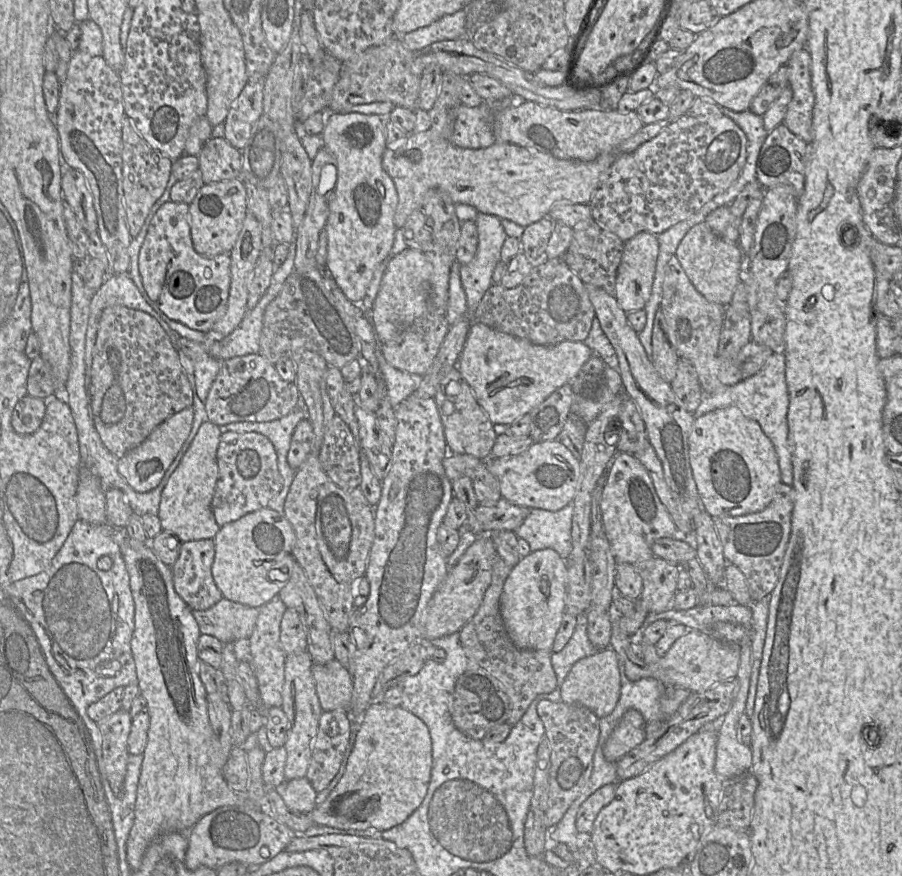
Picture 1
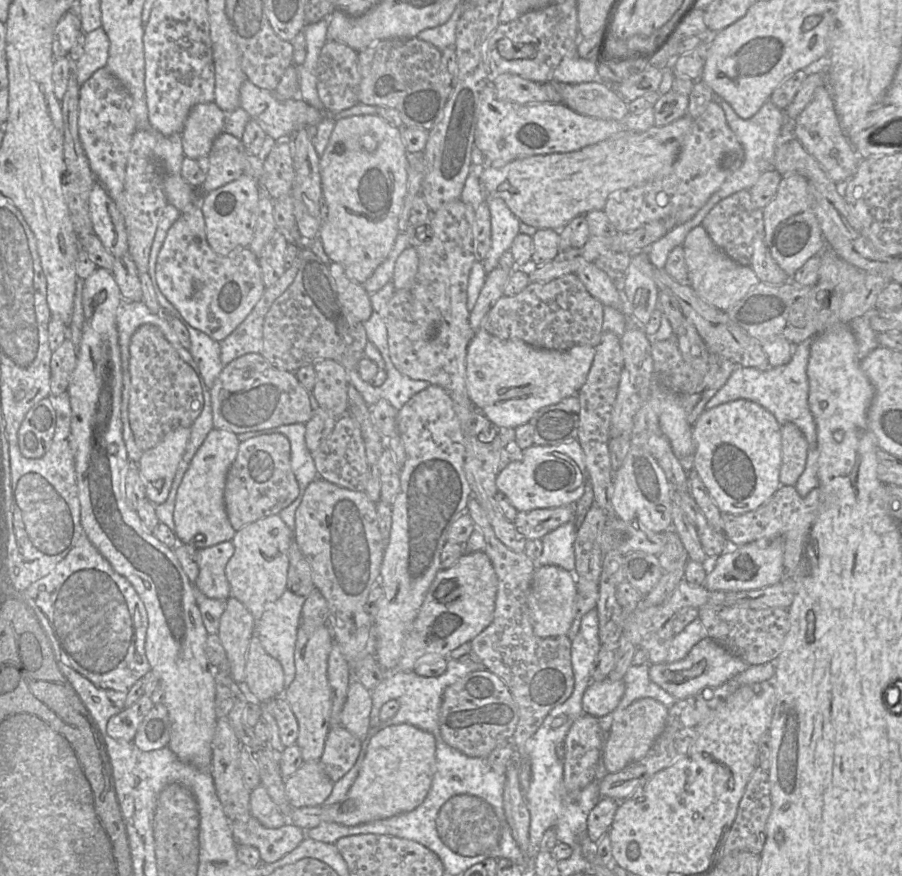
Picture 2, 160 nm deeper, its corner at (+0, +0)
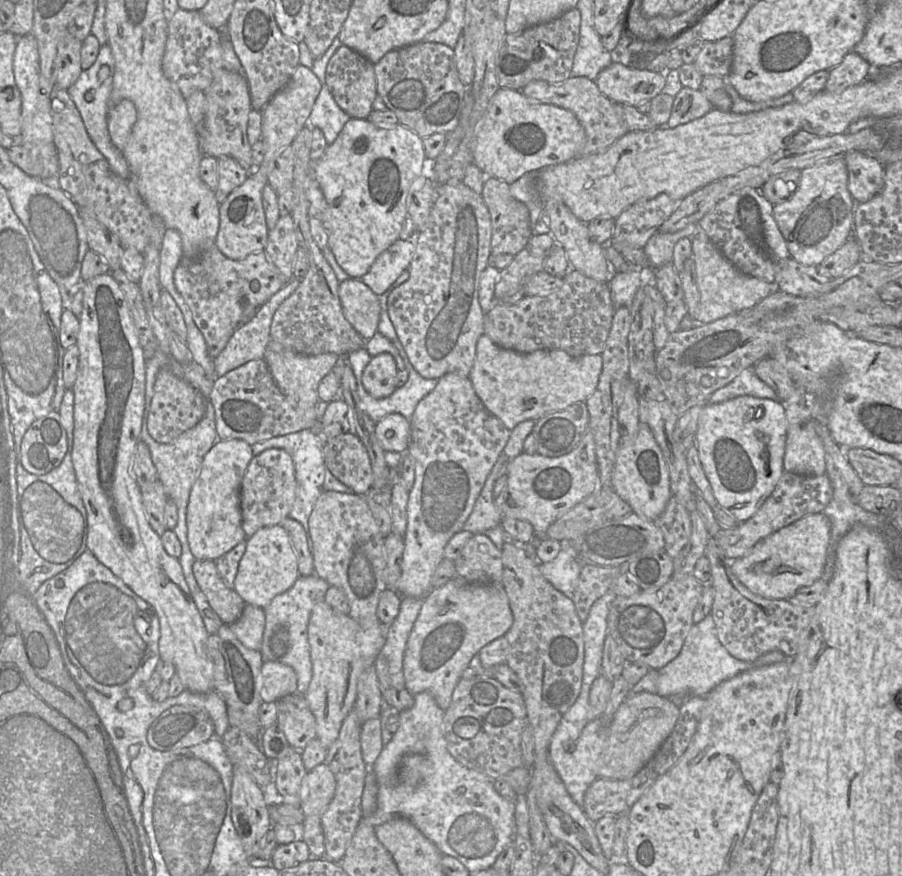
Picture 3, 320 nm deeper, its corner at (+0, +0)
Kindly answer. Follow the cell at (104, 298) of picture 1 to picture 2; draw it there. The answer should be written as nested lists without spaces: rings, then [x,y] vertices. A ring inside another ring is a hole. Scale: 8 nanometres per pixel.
[[[123,301],[118,307],[116,319],[123,373],[128,368],[129,345],[132,335],[141,325],[151,324],[160,330],[179,357],[195,371],[199,377],[201,386],[204,384],[198,365],[194,361],[190,351],[181,346],[177,337],[168,326],[168,322],[153,314],[142,301]]]

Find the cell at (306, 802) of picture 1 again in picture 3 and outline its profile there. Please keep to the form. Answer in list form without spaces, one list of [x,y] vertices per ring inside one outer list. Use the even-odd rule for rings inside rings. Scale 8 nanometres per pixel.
[[[325,763],[308,771],[302,780],[299,808],[304,814],[303,841],[314,859],[325,856],[321,818],[334,796],[335,788],[335,777]]]

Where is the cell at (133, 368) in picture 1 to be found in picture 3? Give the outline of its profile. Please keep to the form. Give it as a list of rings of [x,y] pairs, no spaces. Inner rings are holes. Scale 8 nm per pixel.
[[[160,370],[154,382],[154,394],[147,412],[147,430],[158,443],[171,443],[203,418],[207,399],[191,384],[168,370]]]

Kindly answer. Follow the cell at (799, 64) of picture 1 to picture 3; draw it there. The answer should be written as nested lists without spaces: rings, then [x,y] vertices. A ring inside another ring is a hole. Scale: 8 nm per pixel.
[[[859,150],[843,154],[848,173],[847,188],[857,203],[864,203],[884,186],[884,165],[875,157]]]

